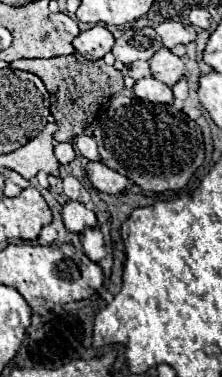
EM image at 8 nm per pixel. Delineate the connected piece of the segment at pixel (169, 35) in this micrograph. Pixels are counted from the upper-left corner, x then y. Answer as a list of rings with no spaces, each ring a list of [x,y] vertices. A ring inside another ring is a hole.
[[[164,21],[164,23],[156,25],[154,29],[156,29],[156,33],[162,37],[164,47],[168,47],[168,49],[172,49],[172,47],[178,45],[178,43],[184,43],[184,45],[186,45],[186,43],[190,43],[190,41],[196,39],[196,29],[194,29],[192,25],[184,27],[182,23]]]

